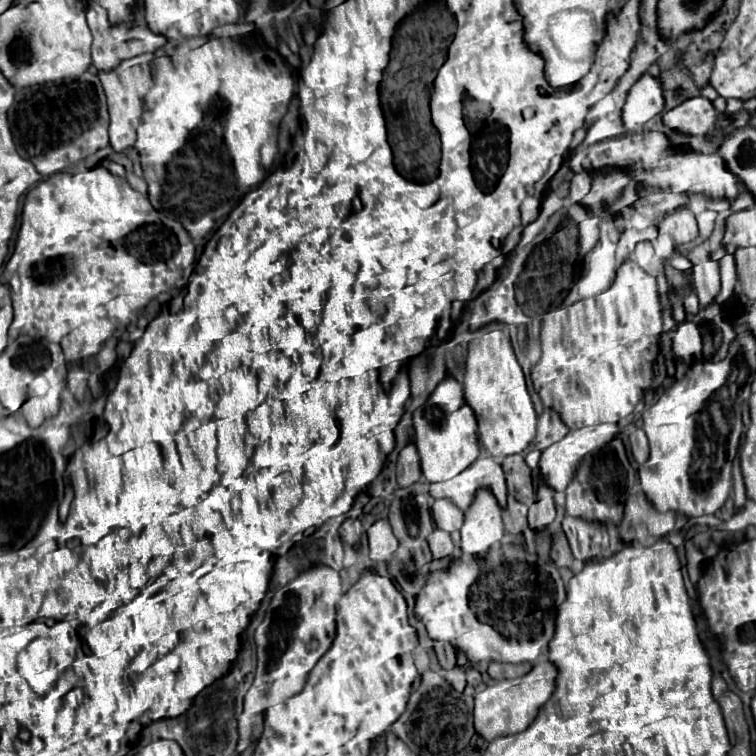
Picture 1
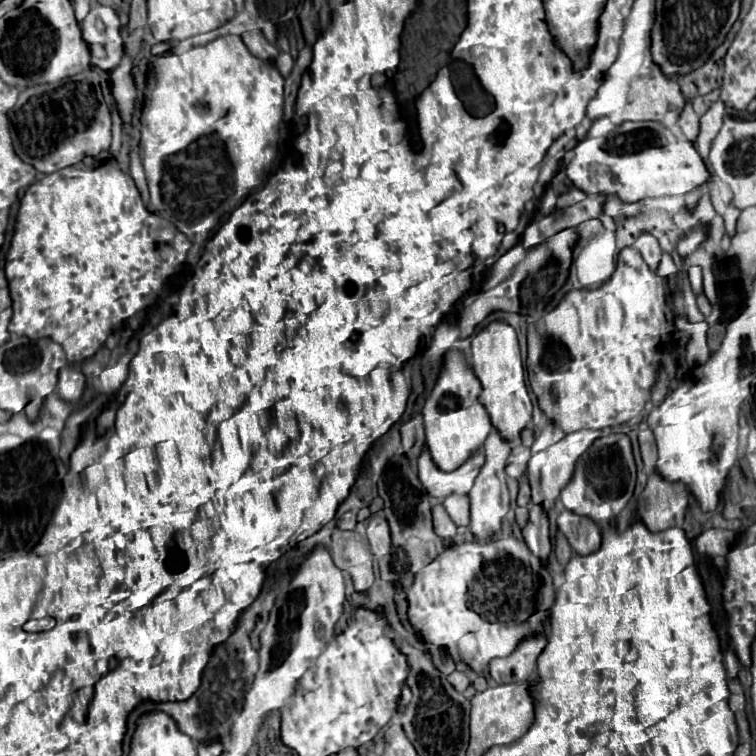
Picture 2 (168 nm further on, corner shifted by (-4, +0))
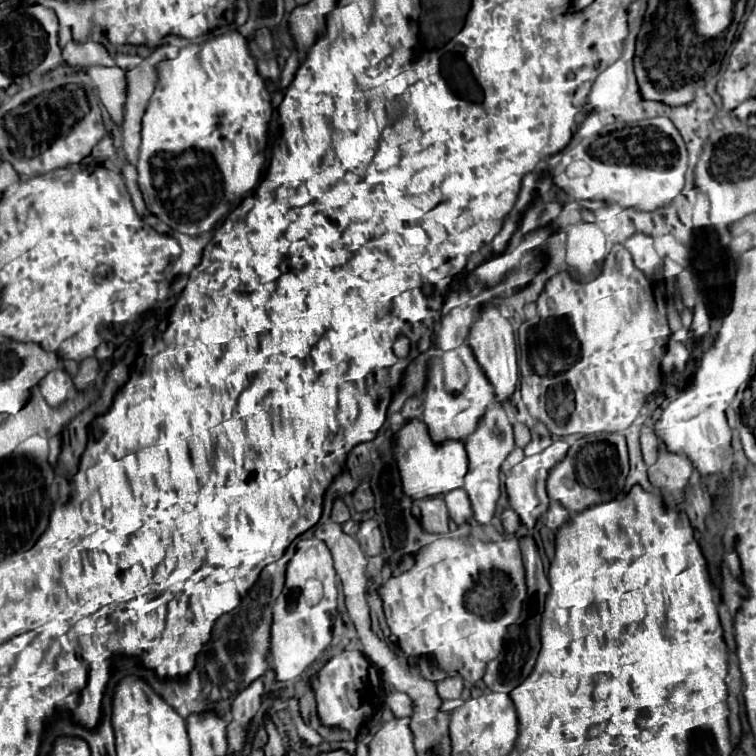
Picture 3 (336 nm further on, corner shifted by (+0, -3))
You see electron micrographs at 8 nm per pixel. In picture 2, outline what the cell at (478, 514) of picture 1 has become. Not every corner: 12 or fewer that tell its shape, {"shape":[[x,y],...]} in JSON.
{"shape":[[497,430],[469,492],[477,540],[501,532],[509,512],[505,462],[511,444]]}

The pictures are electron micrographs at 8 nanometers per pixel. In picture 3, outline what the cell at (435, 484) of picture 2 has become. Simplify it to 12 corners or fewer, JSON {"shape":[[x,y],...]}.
{"shape":[[421,419],[393,433],[413,501],[463,487],[463,441],[435,443]]}

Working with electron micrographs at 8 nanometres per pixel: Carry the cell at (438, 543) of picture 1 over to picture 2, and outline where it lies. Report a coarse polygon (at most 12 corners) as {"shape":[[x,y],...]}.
{"shape":[[441,504],[433,506],[435,534],[455,540],[457,526]]}

